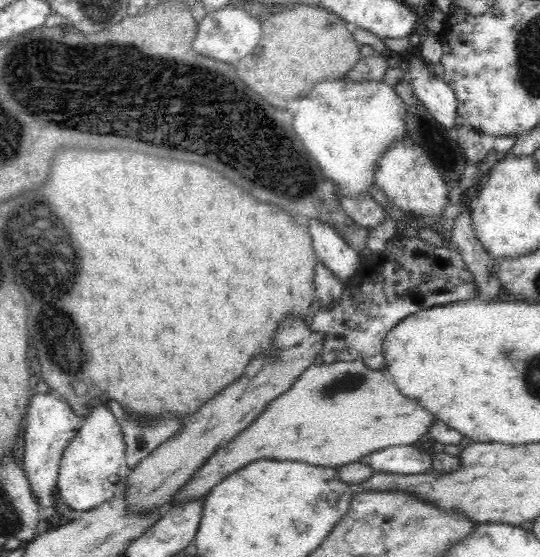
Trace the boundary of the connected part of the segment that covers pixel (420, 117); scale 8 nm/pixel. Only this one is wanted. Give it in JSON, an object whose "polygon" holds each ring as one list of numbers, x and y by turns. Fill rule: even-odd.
{"polygon":[[406,79,393,85,393,89,406,105,407,134,426,152,427,157,430,157,430,160,438,169,439,175,449,188,459,183,459,179,465,175,465,167,467,167,468,163,476,164,485,159,489,151,481,146,481,133,475,132,473,128,463,125,461,122,455,127,454,135,452,131,437,125,422,101,415,97,413,87]]}

